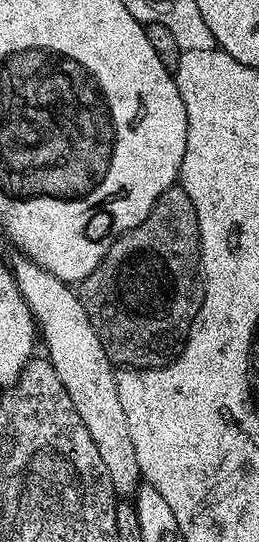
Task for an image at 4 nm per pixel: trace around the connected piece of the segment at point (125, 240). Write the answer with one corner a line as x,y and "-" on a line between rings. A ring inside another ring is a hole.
173,185
157,197
149,217
145,217
141,225
110,240
99,264
78,284
81,305
112,364
123,369
162,367
176,354
197,310
199,266
199,226
195,210
182,187

